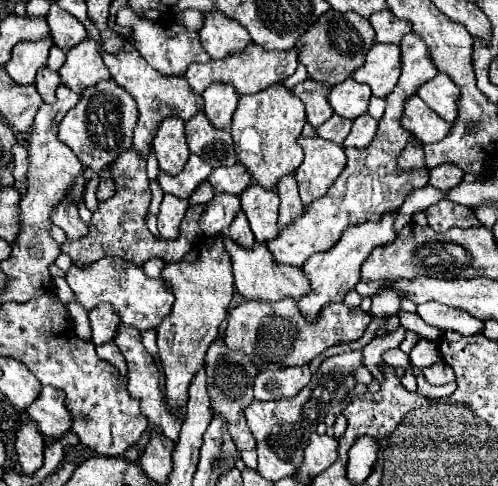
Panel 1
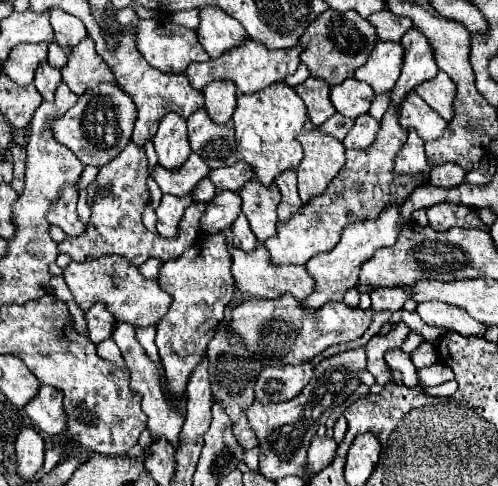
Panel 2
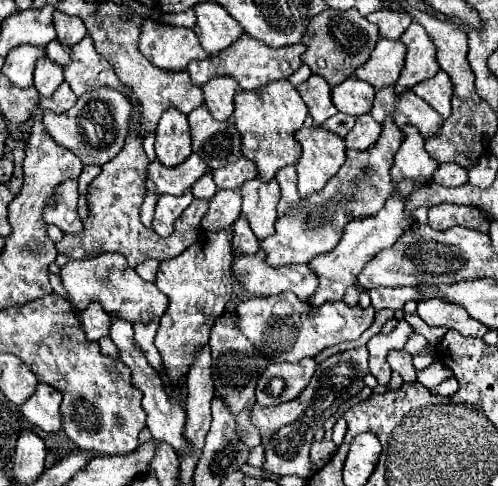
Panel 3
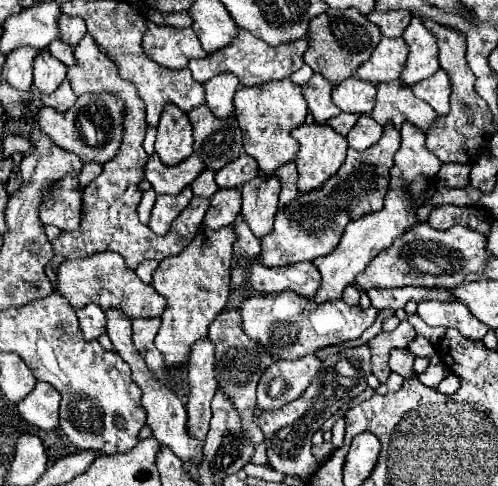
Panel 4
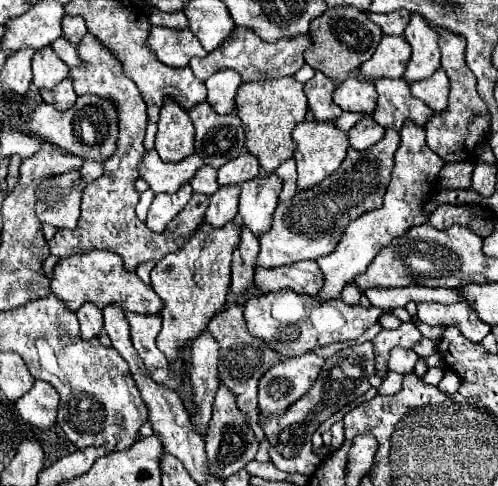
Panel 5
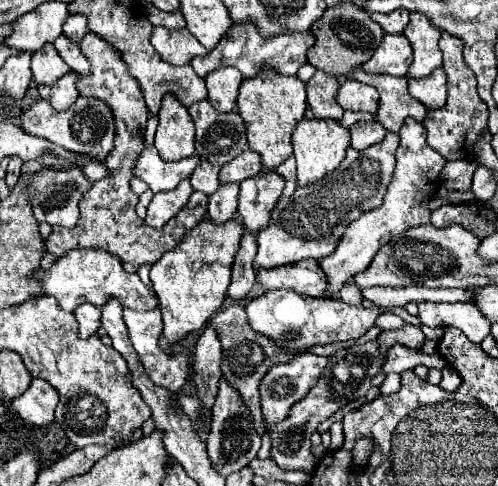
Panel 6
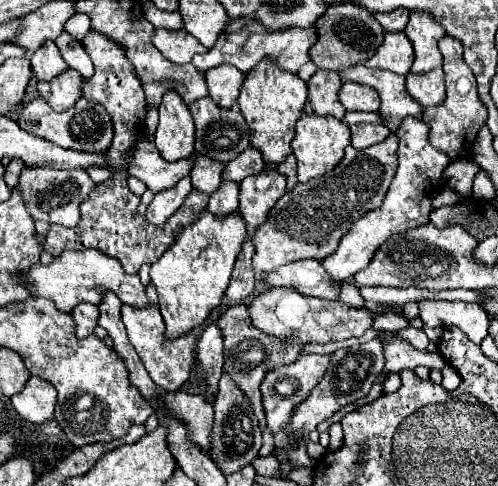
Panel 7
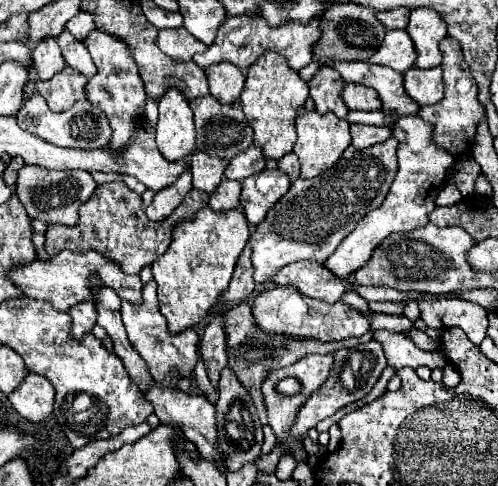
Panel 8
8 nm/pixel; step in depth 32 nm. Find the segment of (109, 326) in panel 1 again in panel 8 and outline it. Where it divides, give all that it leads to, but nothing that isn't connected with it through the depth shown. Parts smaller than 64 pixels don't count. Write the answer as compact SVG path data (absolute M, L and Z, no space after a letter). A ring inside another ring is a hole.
M82 302L72 306L72 310L68 310L68 314L72 316L72 336L80 338L88 332L92 332L94 324L96 324L96 306L92 302Z

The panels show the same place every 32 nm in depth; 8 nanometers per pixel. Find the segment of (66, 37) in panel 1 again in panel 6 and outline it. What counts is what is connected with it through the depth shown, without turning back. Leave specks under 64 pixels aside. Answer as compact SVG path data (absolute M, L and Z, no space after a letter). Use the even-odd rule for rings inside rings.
M74 14L74 16L68 16L68 20L64 20L64 34L70 40L78 42L86 32L88 32L88 22L84 20L84 16Z

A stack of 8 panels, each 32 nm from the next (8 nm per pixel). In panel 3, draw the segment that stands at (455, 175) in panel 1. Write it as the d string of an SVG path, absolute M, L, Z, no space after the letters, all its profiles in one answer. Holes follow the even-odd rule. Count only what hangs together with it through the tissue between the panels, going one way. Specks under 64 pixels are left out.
M440 164L432 174L432 182L440 186L462 186L468 182L468 170L460 168L458 164Z

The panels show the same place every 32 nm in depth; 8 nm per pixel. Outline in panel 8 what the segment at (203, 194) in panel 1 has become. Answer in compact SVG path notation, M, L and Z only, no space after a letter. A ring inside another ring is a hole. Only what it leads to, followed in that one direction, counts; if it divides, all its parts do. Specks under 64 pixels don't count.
M194 152L190 156L190 164L192 164L190 172L192 172L192 184L194 184L194 188L212 194L218 188L220 180L222 180L226 162L220 160L220 158L208 156L204 152Z

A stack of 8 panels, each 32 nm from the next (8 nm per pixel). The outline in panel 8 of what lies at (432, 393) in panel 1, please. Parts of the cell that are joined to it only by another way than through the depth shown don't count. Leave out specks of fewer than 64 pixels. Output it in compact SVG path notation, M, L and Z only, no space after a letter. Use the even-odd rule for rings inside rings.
M446 364L444 366L444 380L442 380L442 384L448 386L448 388L456 388L458 382L460 382L460 376L458 376L456 368L452 364Z

